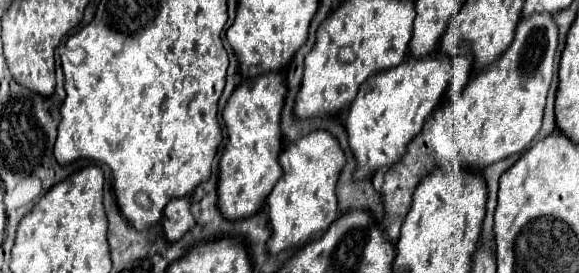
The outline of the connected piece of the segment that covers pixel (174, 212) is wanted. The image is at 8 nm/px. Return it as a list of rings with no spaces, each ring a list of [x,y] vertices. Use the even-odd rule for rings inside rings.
[[[187,197],[171,199],[163,209],[163,217],[165,219],[161,219],[161,225],[165,229],[165,239],[171,243],[179,241],[195,225],[195,217],[191,213],[191,201]]]

